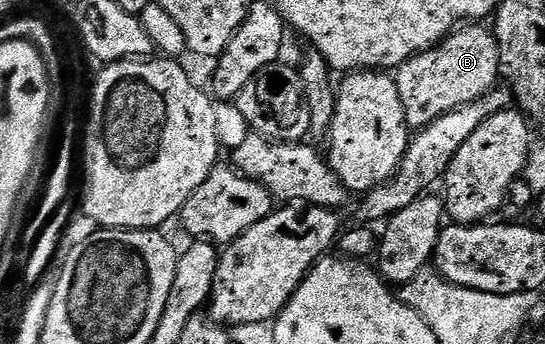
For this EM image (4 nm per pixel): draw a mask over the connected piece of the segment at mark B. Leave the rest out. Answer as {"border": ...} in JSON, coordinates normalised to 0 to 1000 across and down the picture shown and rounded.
{"border":[[[848,73],[833,84],[804,134],[778,145],[747,172],[738,192],[727,195],[732,291],[739,291],[739,326],[752,381],[774,378],[806,349],[806,337],[839,320],[844,308],[862,308],[914,247],[919,189],[912,116],[903,84],[890,78],[888,87],[886,76]]]}

